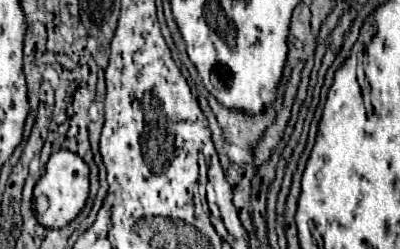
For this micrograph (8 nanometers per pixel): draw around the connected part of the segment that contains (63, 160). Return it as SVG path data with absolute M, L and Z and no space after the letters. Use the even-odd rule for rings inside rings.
M65 149L53 153L47 161L43 177L39 179L33 191L33 195L45 195L49 199L49 207L39 217L39 223L49 229L61 229L69 225L77 217L77 213L83 209L87 201L87 193L89 193L89 167L85 165L85 161Z

